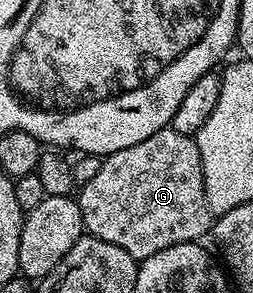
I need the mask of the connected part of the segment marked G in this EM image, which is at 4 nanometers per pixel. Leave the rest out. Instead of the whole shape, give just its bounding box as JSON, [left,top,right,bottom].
[77,125,213,261]

